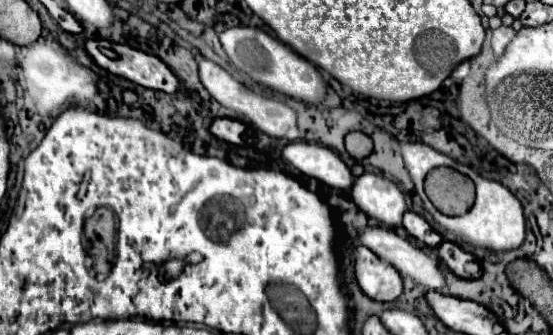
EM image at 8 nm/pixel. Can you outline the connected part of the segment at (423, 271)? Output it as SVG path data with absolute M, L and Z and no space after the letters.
M368 227L358 235L356 241L372 249L386 263L394 265L400 271L400 275L408 275L428 289L442 289L444 275L438 263L432 257L428 257L422 249L414 247L408 239L398 237L392 229Z

